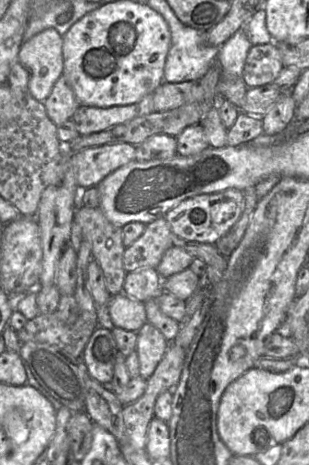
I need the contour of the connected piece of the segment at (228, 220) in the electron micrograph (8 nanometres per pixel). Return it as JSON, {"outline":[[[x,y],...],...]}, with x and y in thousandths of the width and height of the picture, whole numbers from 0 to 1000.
{"outline":[[[748,404],[706,415],[608,426],[544,454],[531,469],[570,510],[605,518],[696,527],[773,473],[790,449],[790,413]]]}

